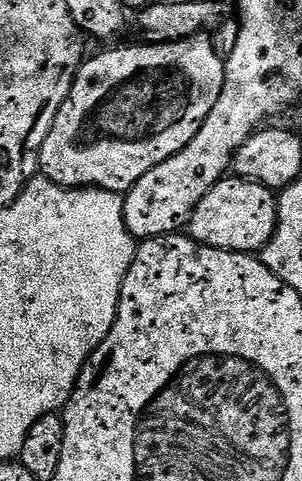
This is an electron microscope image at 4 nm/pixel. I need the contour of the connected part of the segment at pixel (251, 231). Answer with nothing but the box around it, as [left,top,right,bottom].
[187,178,277,253]

